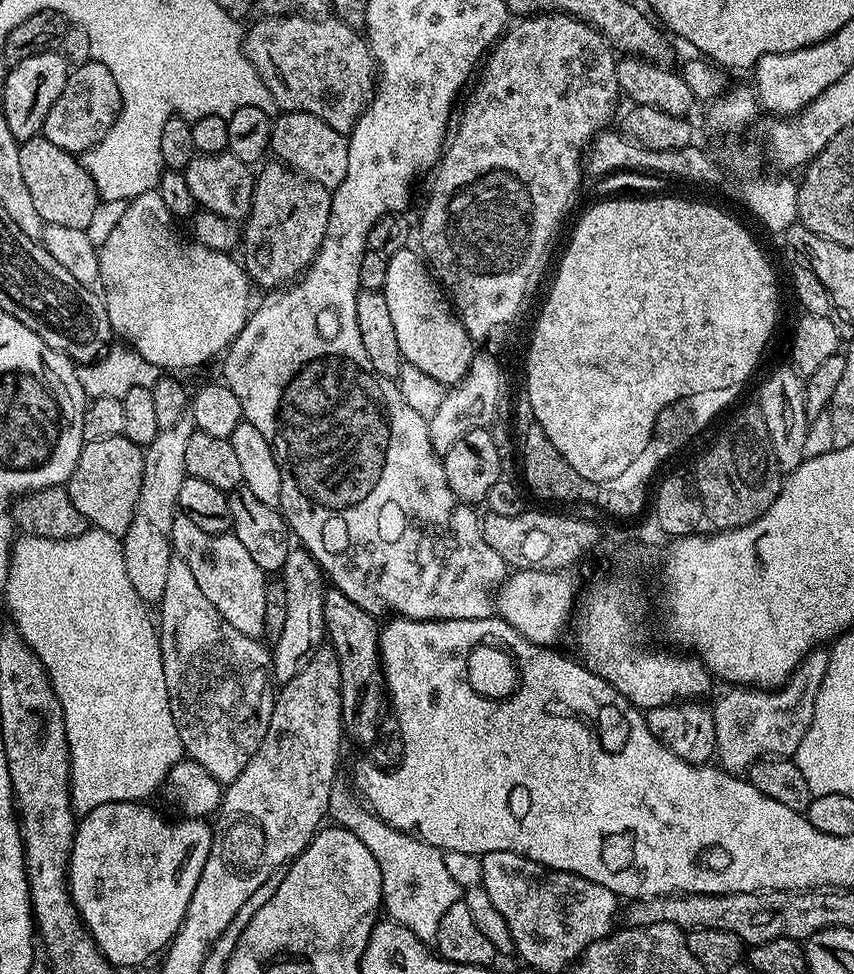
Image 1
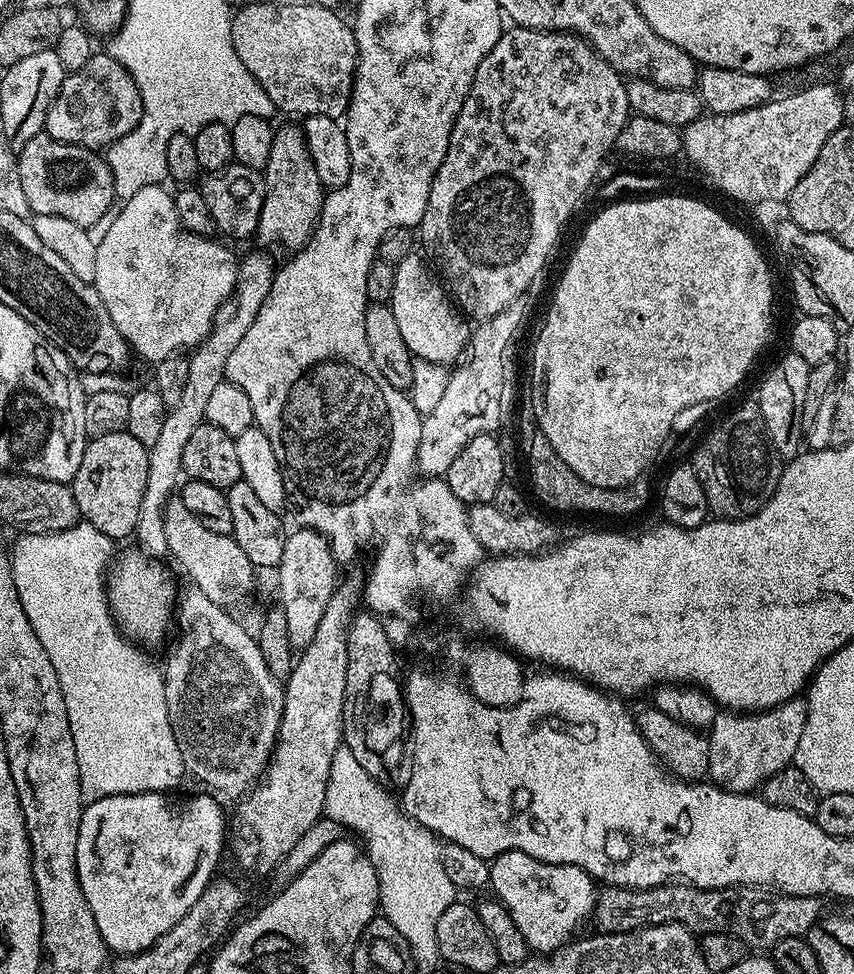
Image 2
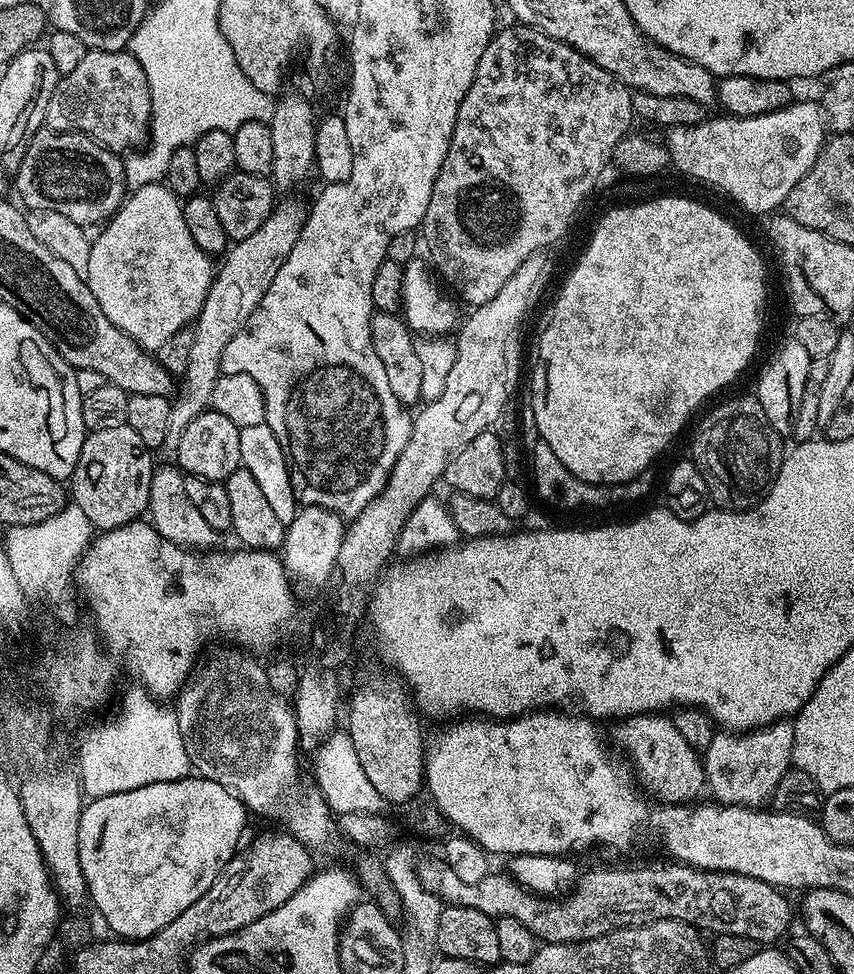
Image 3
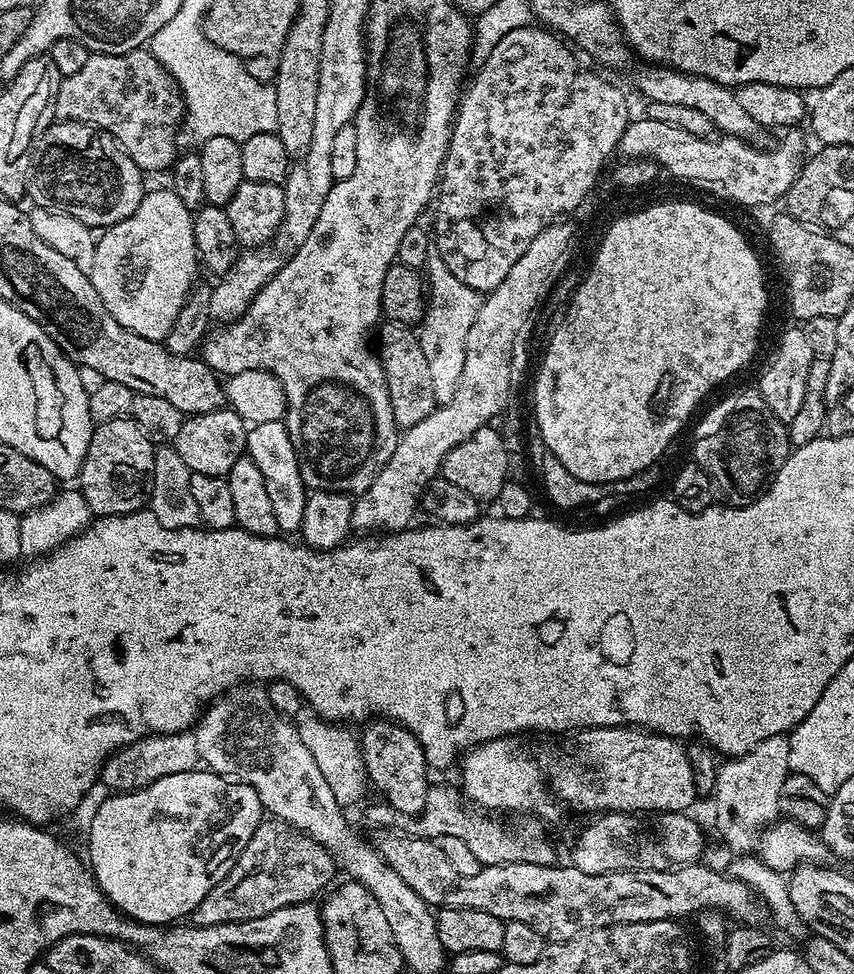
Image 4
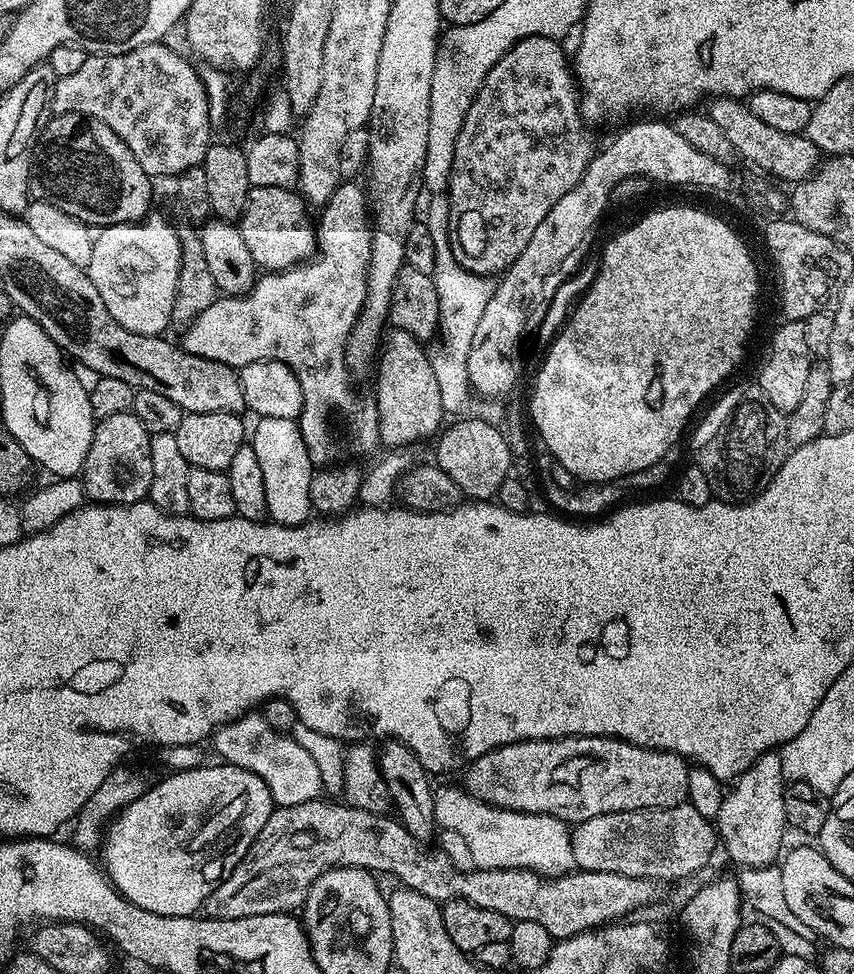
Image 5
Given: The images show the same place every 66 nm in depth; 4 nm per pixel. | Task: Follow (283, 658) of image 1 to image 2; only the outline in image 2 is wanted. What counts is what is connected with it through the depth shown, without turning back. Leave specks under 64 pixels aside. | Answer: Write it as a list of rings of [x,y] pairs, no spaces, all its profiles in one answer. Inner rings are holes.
[[[300,526],[297,529],[296,533],[286,535],[282,562],[278,565],[278,573],[280,572],[278,604],[285,608],[292,647],[303,650],[314,638],[314,632],[318,630],[318,622],[322,622],[326,602],[330,602],[330,594],[334,594],[338,583],[338,575],[336,576],[338,565],[326,537],[312,528]]]

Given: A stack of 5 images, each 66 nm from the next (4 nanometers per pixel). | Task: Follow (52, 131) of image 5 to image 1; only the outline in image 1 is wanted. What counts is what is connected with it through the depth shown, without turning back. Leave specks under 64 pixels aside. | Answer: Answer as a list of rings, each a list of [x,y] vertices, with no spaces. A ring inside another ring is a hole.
[[[37,134],[20,144],[18,162],[22,162],[22,178],[30,190],[30,199],[45,224],[70,226],[73,230],[88,229],[101,198],[96,193],[94,178],[90,178],[83,163],[73,153],[54,146],[54,142]]]

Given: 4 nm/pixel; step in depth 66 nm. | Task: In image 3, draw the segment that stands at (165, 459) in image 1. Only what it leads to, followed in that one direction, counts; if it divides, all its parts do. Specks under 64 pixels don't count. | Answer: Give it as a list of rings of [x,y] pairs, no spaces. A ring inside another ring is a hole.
[[[283,204],[273,211],[272,215],[254,234],[235,241],[227,249],[223,257],[224,265],[219,265],[218,273],[212,281],[212,286],[206,296],[206,302],[199,316],[194,321],[192,345],[190,346],[190,362],[186,366],[182,383],[184,396],[171,401],[169,432],[163,447],[174,450],[178,446],[180,435],[198,414],[202,414],[211,405],[214,394],[214,382],[222,374],[224,351],[234,334],[246,326],[250,314],[258,310],[262,298],[266,298],[266,290],[270,290],[270,282],[282,270],[282,262],[290,258],[290,250],[298,242],[300,232],[304,229],[306,219],[305,205]]]

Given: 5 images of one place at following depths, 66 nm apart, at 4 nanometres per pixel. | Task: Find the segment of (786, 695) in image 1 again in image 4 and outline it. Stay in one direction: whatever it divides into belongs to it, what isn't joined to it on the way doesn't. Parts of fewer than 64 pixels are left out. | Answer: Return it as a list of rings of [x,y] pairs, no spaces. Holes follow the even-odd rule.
[[[788,736],[766,738],[754,750],[725,759],[716,769],[716,828],[732,854],[752,854],[760,847],[764,831],[781,819],[782,782],[790,774]]]

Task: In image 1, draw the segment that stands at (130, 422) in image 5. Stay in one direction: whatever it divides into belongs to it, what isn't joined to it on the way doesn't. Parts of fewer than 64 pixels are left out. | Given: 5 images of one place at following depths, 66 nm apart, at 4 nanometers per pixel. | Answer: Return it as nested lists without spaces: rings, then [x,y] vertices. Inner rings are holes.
[[[124,435],[85,443],[66,485],[70,502],[74,502],[91,527],[122,538],[130,530],[130,522],[134,522],[134,506],[138,506],[138,494],[142,490],[143,465],[144,448]]]

